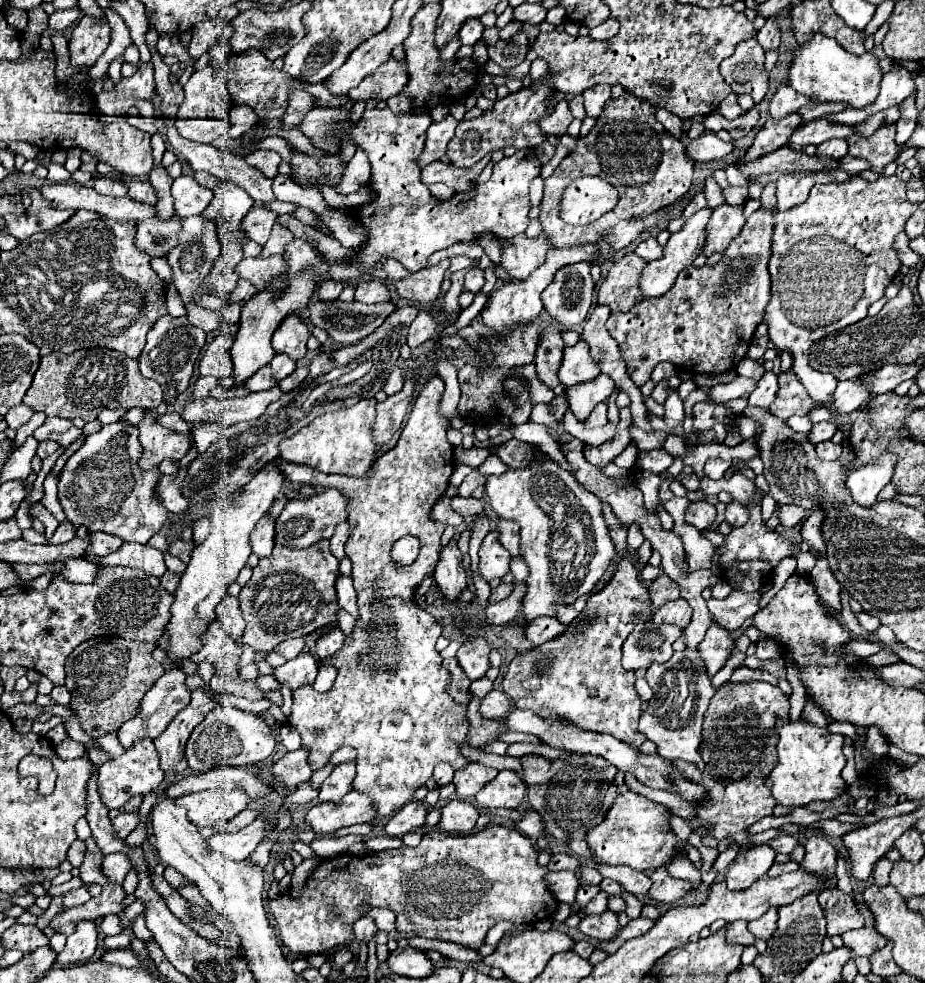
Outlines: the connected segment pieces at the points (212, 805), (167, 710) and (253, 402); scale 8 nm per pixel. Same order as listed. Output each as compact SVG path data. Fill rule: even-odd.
M202 790L186 796L178 796L174 804L184 806L188 810L188 820L198 826L218 826L230 822L236 814L240 814L248 800L242 792L226 792L226 790Z
M168 668L164 672L164 676L154 684L152 692L144 696L142 700L142 712L138 718L126 722L120 730L118 730L118 740L120 744L124 746L124 750L132 748L132 744L136 740L142 740L142 738L150 738L154 740L156 736L160 736L164 732L164 728L168 726L168 722L176 716L176 712L186 708L190 702L188 702L188 688L186 688L186 674L180 670L180 668Z
M270 388L268 392L258 392L258 394L248 394L246 398L224 398L216 400L212 396L204 400L192 400L184 410L182 410L182 420L188 424L204 422L212 424L218 422L222 426L232 426L242 420L252 420L258 418L266 406L282 396L280 388Z

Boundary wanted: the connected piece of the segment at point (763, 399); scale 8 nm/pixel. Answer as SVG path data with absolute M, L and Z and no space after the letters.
M766 372L760 382L756 384L756 390L748 398L748 406L762 406L768 408L774 402L774 396L778 392L778 382L774 372Z

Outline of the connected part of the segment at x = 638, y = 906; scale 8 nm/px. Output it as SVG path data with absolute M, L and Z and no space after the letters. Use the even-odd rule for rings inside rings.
M626 892L622 894L622 898L626 902L626 914L630 918L638 918L640 916L640 910L642 910L642 902L634 894L626 894Z

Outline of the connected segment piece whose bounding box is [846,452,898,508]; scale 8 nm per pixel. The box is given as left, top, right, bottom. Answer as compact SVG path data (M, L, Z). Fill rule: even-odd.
M884 452L880 458L870 460L868 464L852 470L848 474L846 486L850 488L854 500L862 506L872 506L880 494L880 490L890 484L894 466L898 462L898 456L892 452Z

